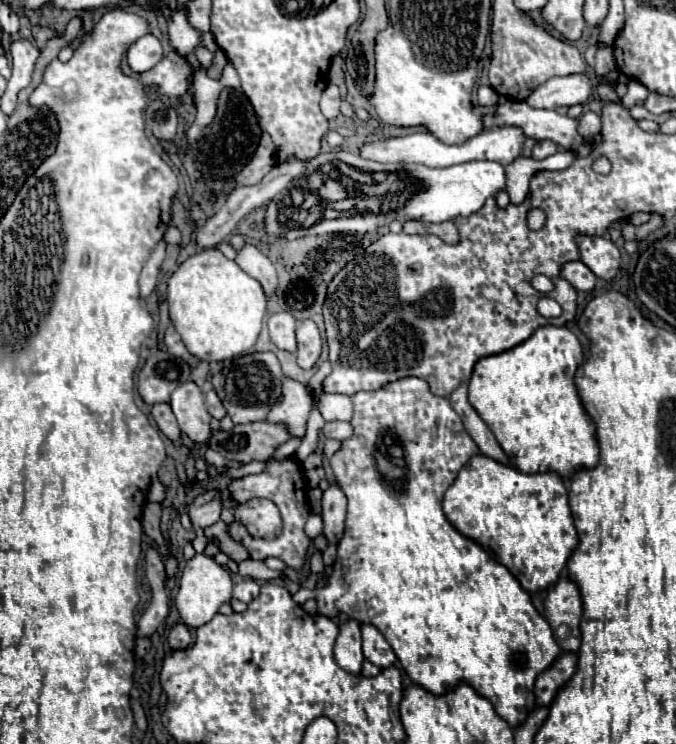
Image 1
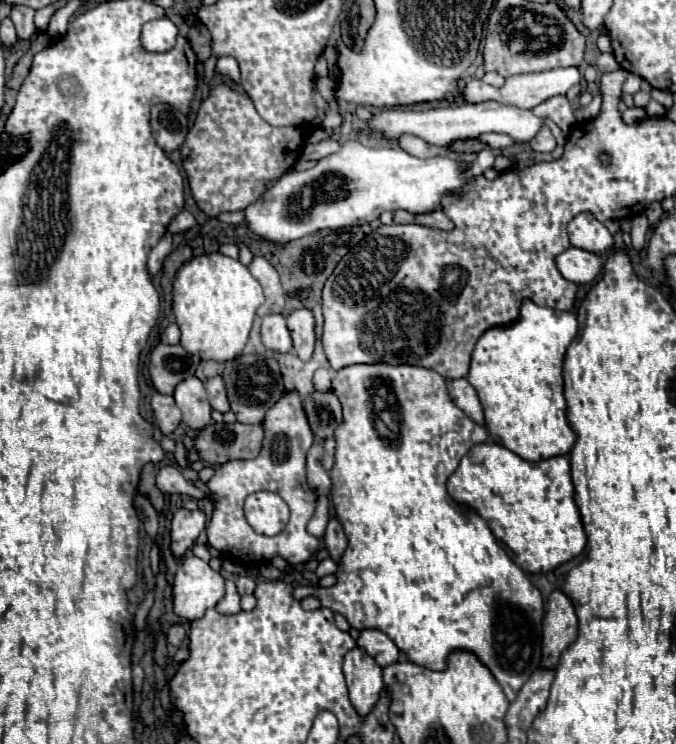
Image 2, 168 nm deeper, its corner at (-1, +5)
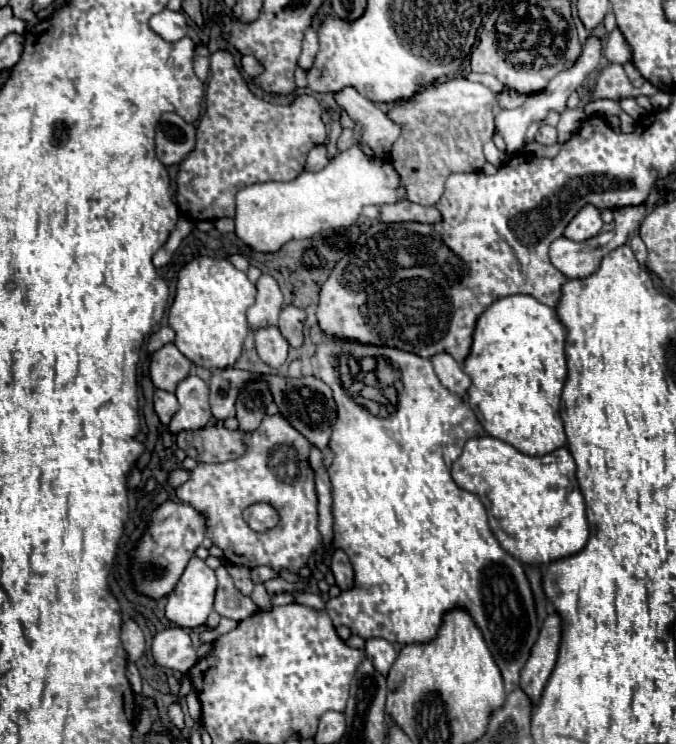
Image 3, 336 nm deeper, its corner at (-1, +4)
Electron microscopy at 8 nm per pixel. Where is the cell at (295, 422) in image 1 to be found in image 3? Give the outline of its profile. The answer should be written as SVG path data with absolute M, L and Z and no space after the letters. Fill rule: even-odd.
M280 414L266 416L256 432L242 436L246 452L224 464L196 464L190 480L176 488L176 496L204 512L206 536L224 550L226 562L246 568L270 566L274 572L298 572L320 548L318 496L314 472L308 464L310 442L302 438ZM254 502L268 502L280 520L274 528L256 534L244 522L242 512Z

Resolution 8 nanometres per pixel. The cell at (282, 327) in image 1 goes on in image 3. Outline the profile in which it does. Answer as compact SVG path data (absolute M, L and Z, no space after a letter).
M276 326L262 328L254 332L254 342L256 342L256 352L262 362L266 362L272 368L280 368L286 358L288 358L288 342L280 334Z

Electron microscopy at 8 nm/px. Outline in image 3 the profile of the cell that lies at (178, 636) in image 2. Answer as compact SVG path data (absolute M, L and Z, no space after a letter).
M166 628L158 632L152 640L152 656L156 664L184 674L198 662L192 640L184 628Z

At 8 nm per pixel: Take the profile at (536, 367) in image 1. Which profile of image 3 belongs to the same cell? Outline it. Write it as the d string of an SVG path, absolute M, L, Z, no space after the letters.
M514 294L514 296L506 296L506 298L500 298L496 300L494 304L490 304L482 314L480 318L476 320L476 328L474 328L474 336L472 336L472 348L470 348L470 354L466 356L464 360L464 372L470 376L472 380L472 386L468 390L468 404L470 408L476 412L478 420L482 422L484 430L488 434L494 434L494 438L502 438L504 442L510 442L516 450L522 450L524 454L530 454L530 456L542 456L542 454L548 454L550 450L556 450L558 446L564 446L566 444L566 434L564 434L564 424L560 420L560 394L562 394L562 388L564 388L564 382L566 382L566 376L568 376L568 368L566 368L566 356L564 356L564 338L566 338L566 330L564 326L558 322L554 310L542 302L538 302L536 298L528 296L528 294Z

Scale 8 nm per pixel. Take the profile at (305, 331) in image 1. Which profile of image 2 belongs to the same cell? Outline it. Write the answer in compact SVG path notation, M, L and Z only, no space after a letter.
M298 309L288 315L288 329L292 333L294 341L294 353L302 359L308 361L314 353L314 315L308 309Z

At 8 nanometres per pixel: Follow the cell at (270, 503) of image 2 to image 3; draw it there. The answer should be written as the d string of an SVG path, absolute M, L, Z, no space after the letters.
M254 504L248 510L244 510L244 518L248 522L248 526L256 532L264 532L276 526L278 522L278 514L272 506L268 504Z

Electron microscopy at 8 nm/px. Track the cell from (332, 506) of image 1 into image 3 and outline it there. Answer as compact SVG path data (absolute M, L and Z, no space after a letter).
M334 550L330 566L332 566L334 578L336 578L336 584L340 586L340 590L348 590L354 586L354 570L350 566L348 556L342 550Z

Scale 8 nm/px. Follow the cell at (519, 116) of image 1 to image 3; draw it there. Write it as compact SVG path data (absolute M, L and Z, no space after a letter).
M352 86L334 92L334 100L356 122L356 140L366 144L376 158L386 158L400 134L400 126L390 122L384 110L358 94Z

